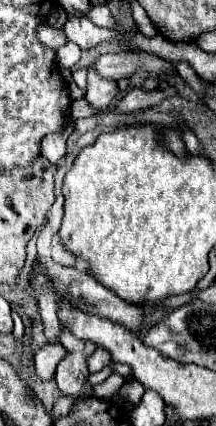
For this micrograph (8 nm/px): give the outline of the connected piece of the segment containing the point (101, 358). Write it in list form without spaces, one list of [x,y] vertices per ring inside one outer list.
[[[96,349],[94,355],[88,359],[88,371],[90,373],[98,373],[102,371],[106,365],[110,365],[110,353],[106,353],[106,349]]]

